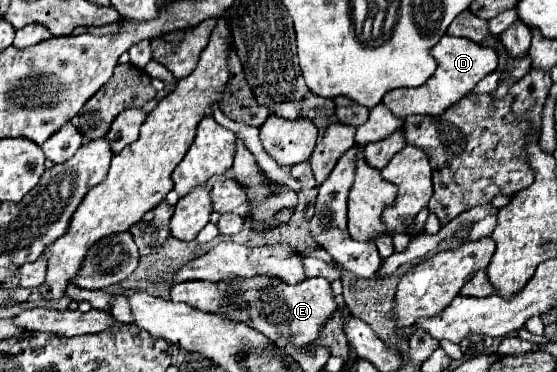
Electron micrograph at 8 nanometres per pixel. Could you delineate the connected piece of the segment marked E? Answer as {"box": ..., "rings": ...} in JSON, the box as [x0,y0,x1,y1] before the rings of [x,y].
{"box":[170,275,336,347],"rings":[[[260,275],[256,279],[224,279],[220,283],[188,281],[176,283],[170,289],[170,297],[172,301],[182,301],[200,311],[224,315],[236,323],[248,323],[278,347],[286,347],[286,343],[292,343],[294,347],[310,345],[318,337],[324,321],[336,311],[330,283],[322,277],[308,277],[304,283],[296,285],[280,283],[280,279],[272,279],[272,275]]]}

